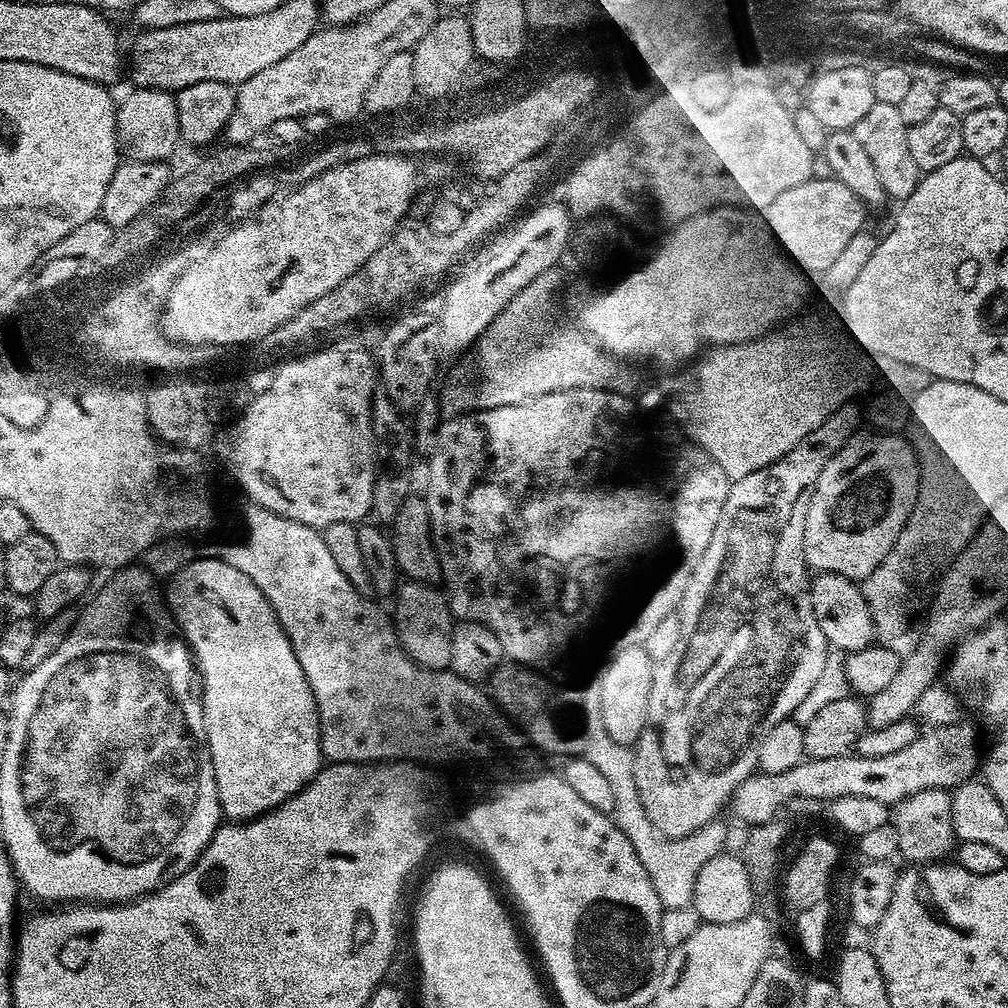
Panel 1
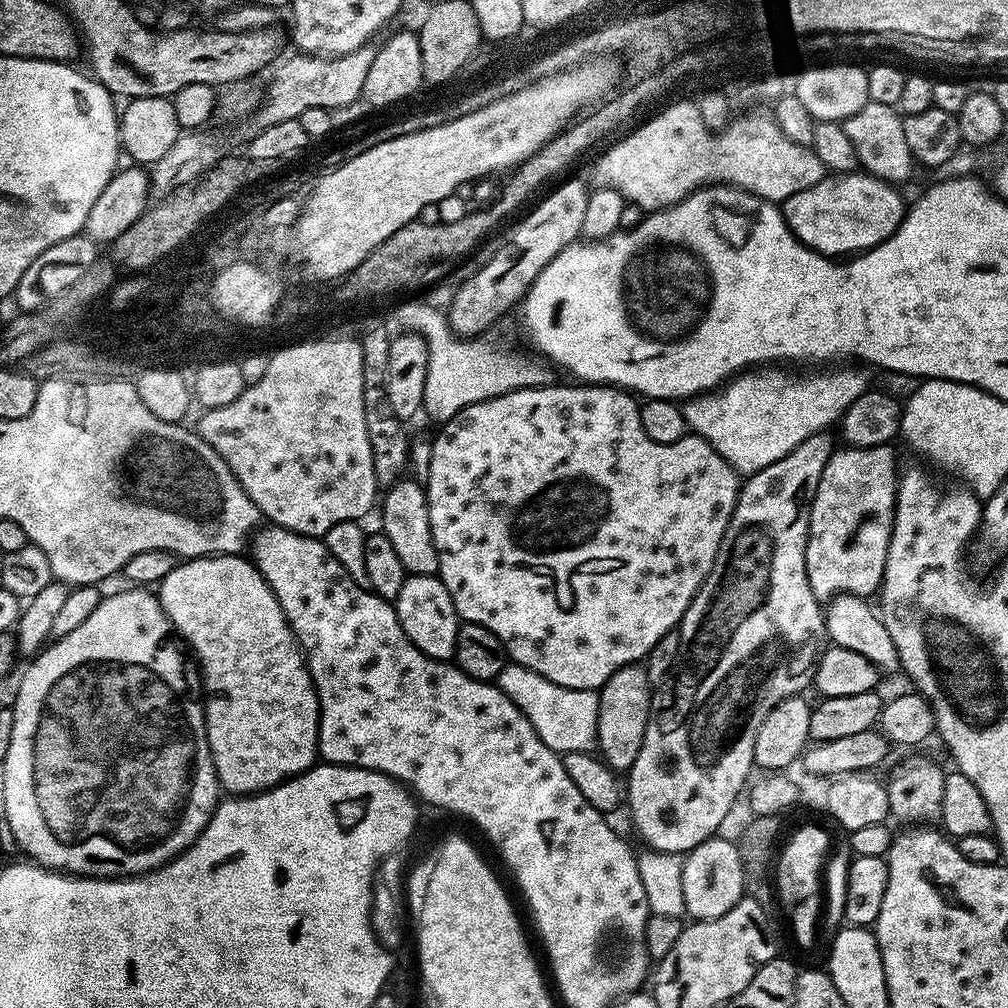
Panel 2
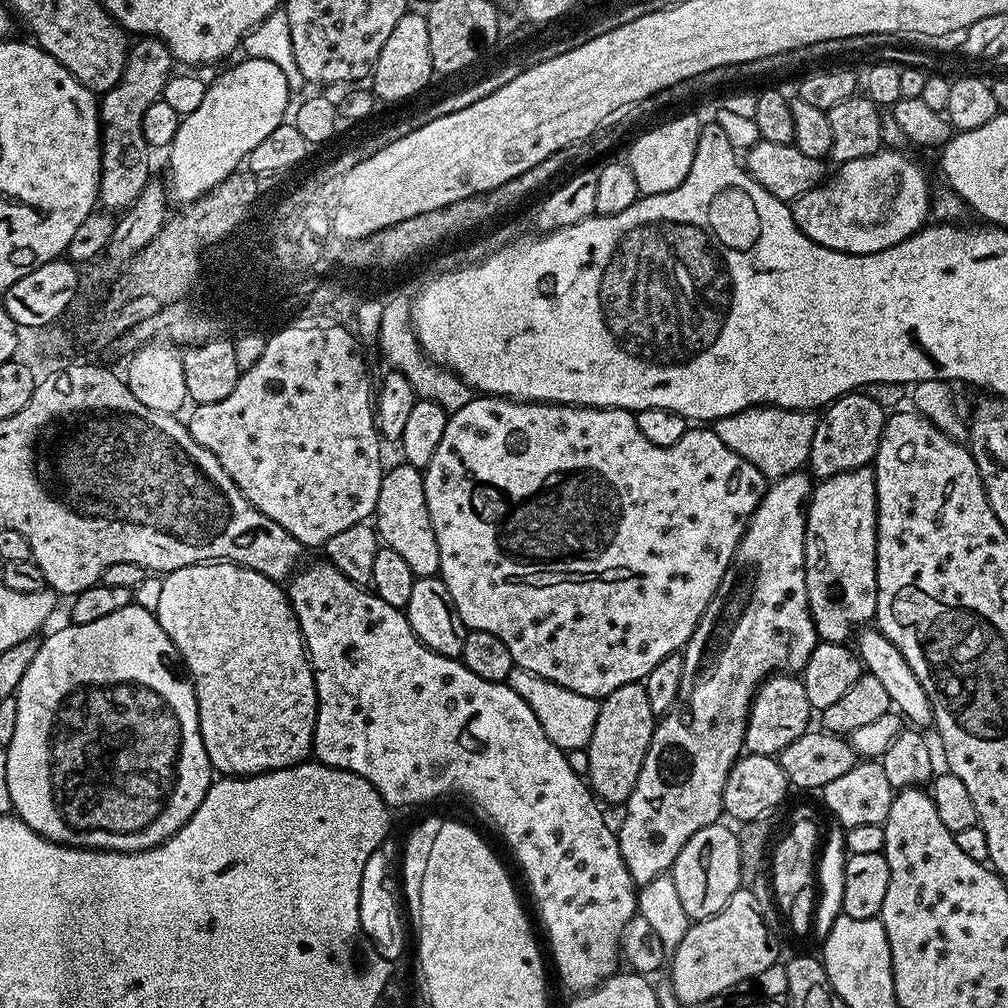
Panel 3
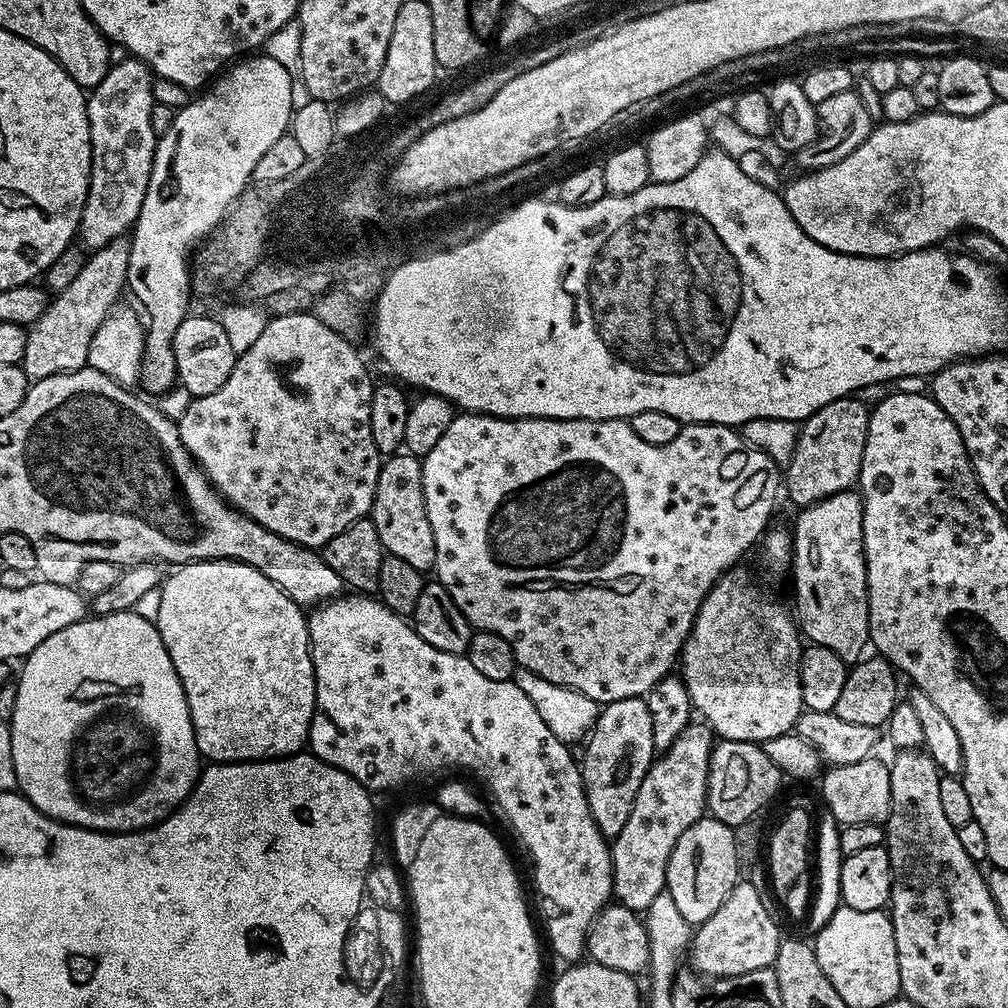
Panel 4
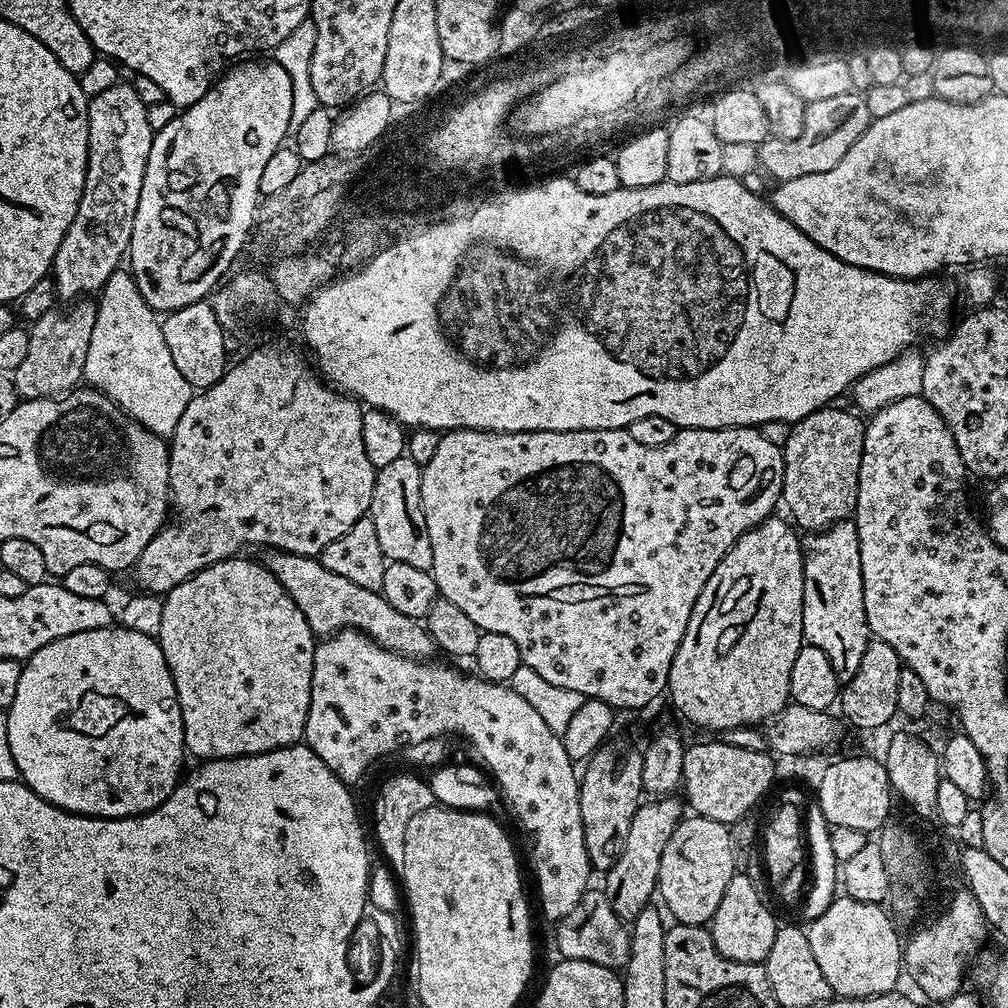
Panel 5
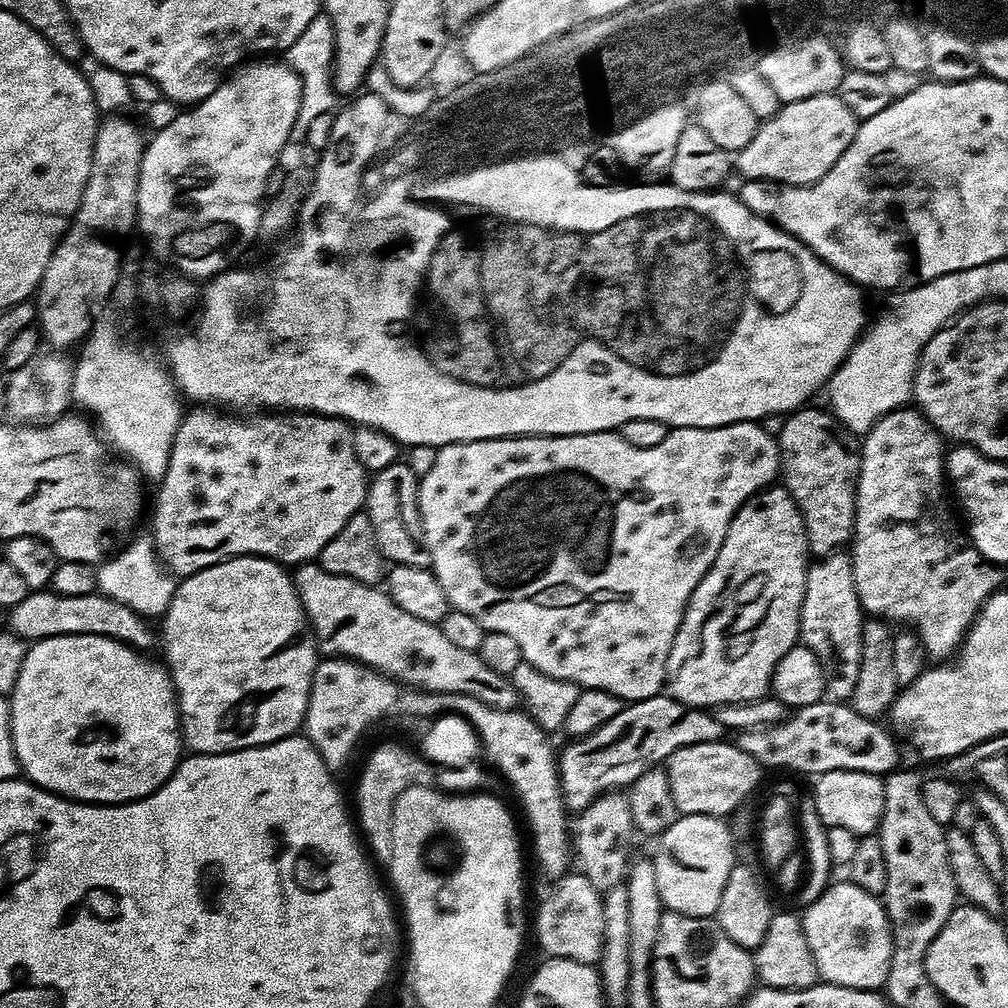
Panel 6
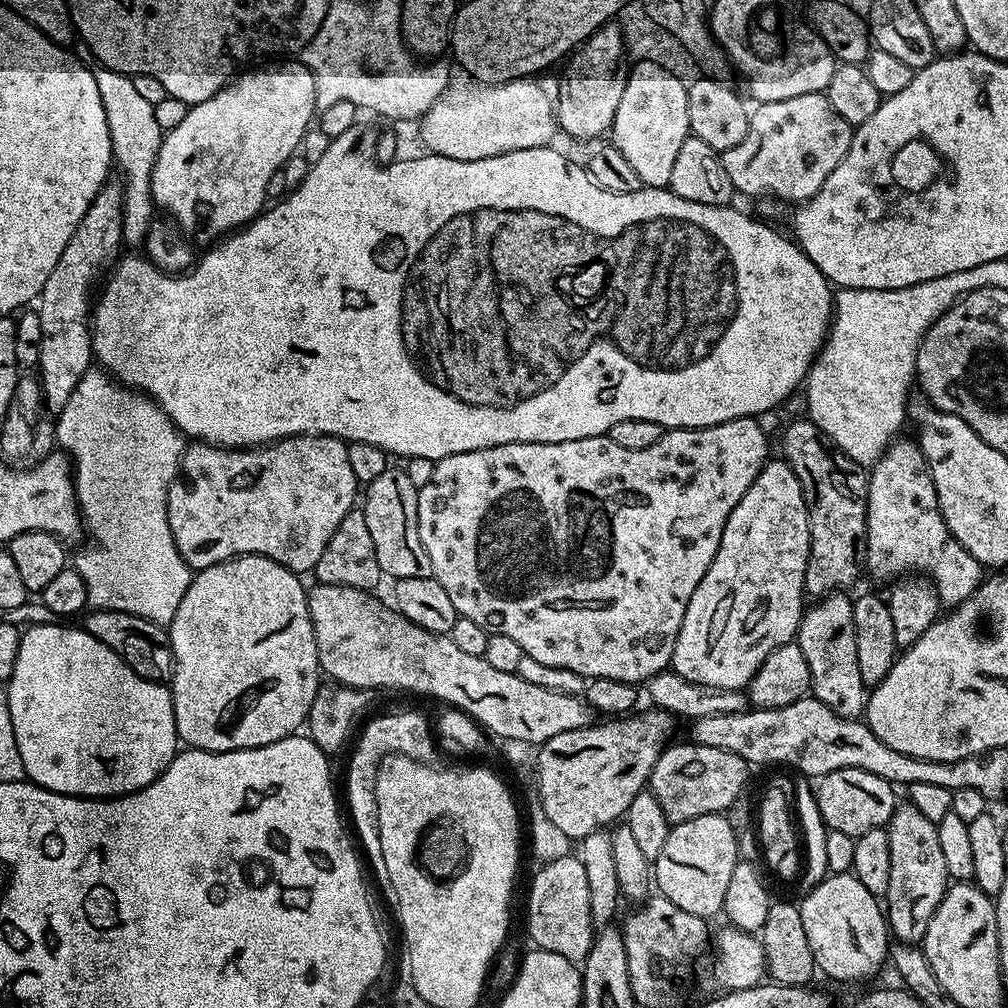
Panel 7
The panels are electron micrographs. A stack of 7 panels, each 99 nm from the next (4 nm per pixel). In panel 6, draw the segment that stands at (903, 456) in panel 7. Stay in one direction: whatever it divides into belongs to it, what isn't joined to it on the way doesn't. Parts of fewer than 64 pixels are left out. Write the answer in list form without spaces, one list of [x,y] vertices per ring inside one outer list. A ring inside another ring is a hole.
[[[912,406],[896,408],[890,414],[886,414],[878,421],[869,432],[863,433],[860,449],[860,477],[856,483],[856,531],[852,533],[850,541],[850,555],[852,558],[852,573],[854,574],[854,586],[860,599],[860,607],[869,617],[895,622],[900,626],[911,626],[916,635],[920,638],[920,644],[924,647],[925,653],[929,657],[933,656],[933,661],[940,662],[951,657],[960,647],[964,636],[968,633],[968,628],[972,625],[976,615],[980,612],[981,606],[992,597],[1001,587],[1001,569],[995,564],[991,564],[971,544],[967,535],[962,531],[962,524],[952,517],[952,512],[948,509],[948,504],[944,501],[944,488],[946,492],[946,473],[944,470],[944,457],[946,447],[945,441],[939,432],[933,428],[932,423],[924,417],[923,412]]]

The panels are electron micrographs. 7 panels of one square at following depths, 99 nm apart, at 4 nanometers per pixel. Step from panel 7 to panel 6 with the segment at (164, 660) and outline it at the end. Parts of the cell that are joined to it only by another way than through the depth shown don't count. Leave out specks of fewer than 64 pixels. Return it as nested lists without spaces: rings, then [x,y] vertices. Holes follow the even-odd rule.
[[[51,590],[29,591],[18,606],[14,606],[7,613],[10,631],[20,636],[25,642],[45,640],[51,636],[73,636],[74,634],[94,634],[105,636],[111,640],[117,640],[128,644],[136,651],[145,654],[151,653],[151,648],[158,644],[158,636],[152,633],[152,628],[147,619],[140,613],[130,610],[122,602],[118,602],[109,596],[100,595],[99,591],[90,594],[82,594],[78,598],[60,596]]]

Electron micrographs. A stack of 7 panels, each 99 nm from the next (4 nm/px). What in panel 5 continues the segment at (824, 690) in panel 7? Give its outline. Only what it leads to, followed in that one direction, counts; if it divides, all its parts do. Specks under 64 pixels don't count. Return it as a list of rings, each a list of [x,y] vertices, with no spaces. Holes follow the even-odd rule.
[[[851,519],[839,520],[838,523],[819,532],[805,535],[802,547],[804,550],[804,601],[802,602],[804,638],[807,643],[818,646],[818,650],[822,650],[826,658],[830,658],[830,666],[834,666],[836,677],[842,682],[847,682],[850,678],[854,678],[854,674],[858,671],[862,654],[866,654],[866,646],[870,639],[862,586],[862,554],[855,523]]]

